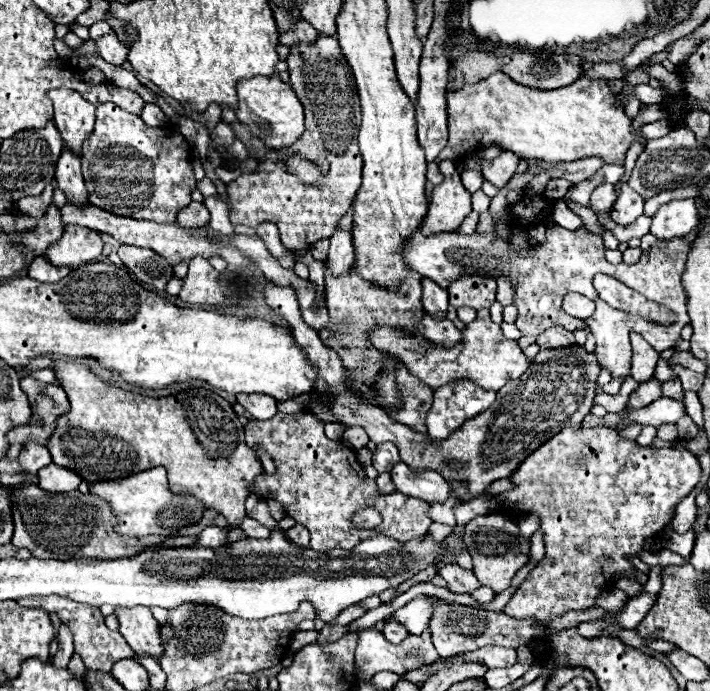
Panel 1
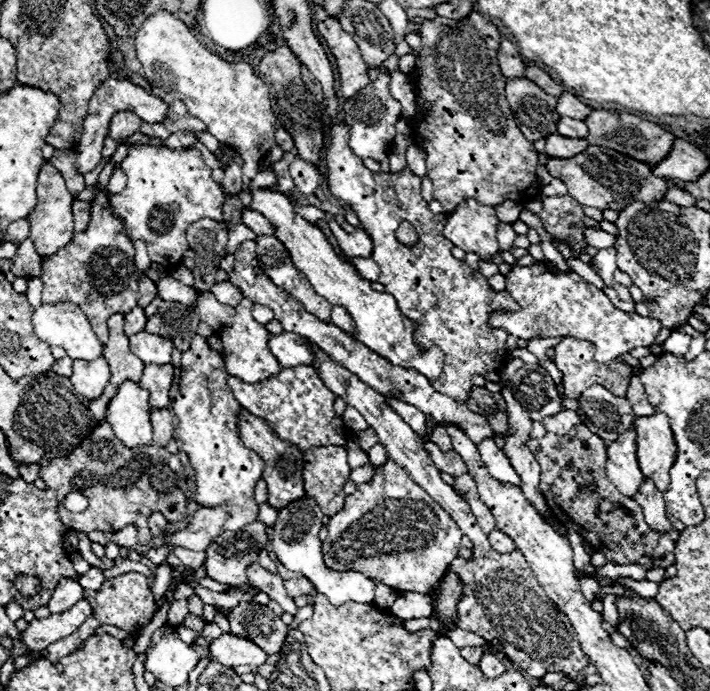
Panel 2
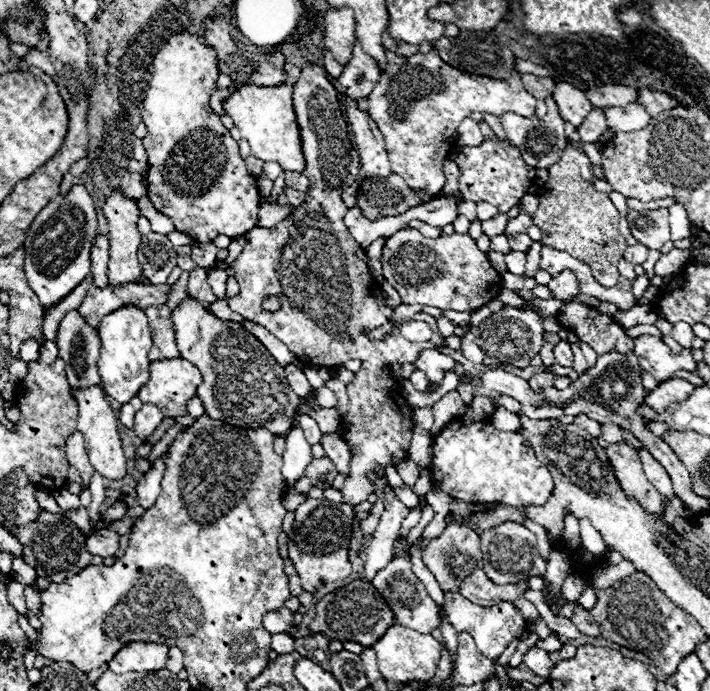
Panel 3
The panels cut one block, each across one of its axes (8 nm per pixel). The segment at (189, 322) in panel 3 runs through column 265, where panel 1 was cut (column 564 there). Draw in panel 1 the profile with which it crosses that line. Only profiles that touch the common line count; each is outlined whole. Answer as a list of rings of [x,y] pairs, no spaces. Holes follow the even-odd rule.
[[[272,282],[266,284],[266,292],[264,292],[264,298],[268,300],[268,306],[280,314],[284,318],[284,322],[292,328],[294,332],[294,338],[300,342],[300,346],[304,346],[306,354],[308,354],[308,360],[312,364],[318,364],[318,382],[316,382],[316,392],[324,394],[324,396],[332,396],[332,402],[330,402],[330,410],[334,412],[336,418],[340,418],[340,422],[346,426],[346,428],[354,428],[354,426],[362,426],[366,428],[368,436],[372,442],[376,444],[382,444],[382,442],[394,442],[400,450],[400,456],[402,460],[412,466],[414,470],[422,470],[422,468],[432,468],[436,472],[440,472],[448,482],[454,482],[454,480],[464,480],[470,484],[470,492],[472,496],[480,496],[494,480],[500,480],[500,478],[508,478],[516,468],[518,464],[528,456],[532,454],[540,444],[544,444],[546,440],[550,440],[552,436],[556,436],[560,430],[568,428],[568,426],[574,426],[574,424],[580,424],[584,420],[586,414],[590,414],[592,406],[594,406],[594,398],[596,398],[596,378],[600,374],[600,364],[596,360],[596,356],[592,352],[586,352],[582,346],[576,346],[574,348],[554,348],[554,350],[540,350],[530,368],[524,372],[524,376],[520,376],[520,380],[512,380],[508,382],[504,388],[500,388],[496,392],[496,402],[486,410],[486,412],[480,412],[478,416],[466,420],[460,428],[456,428],[446,440],[442,442],[436,442],[432,440],[428,434],[420,434],[420,432],[412,432],[408,426],[404,424],[398,424],[394,422],[382,408],[374,406],[372,402],[368,402],[360,392],[354,392],[350,390],[350,380],[348,380],[348,370],[342,368],[342,360],[340,356],[336,356],[334,350],[328,350],[320,338],[318,338],[318,332],[312,330],[300,316],[300,310],[298,310],[298,300],[294,296],[294,290],[292,288],[278,288],[274,286]],[[450,462],[464,462],[464,468],[454,468]]]

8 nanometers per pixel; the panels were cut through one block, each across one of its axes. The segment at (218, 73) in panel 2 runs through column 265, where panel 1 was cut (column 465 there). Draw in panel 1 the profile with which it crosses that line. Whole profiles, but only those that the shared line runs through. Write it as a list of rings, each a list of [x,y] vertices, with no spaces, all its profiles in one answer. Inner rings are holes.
[[[494,72],[486,80],[480,80],[476,84],[464,84],[460,90],[448,90],[446,92],[448,102],[448,146],[440,152],[440,160],[462,160],[474,150],[480,148],[506,148],[512,150],[520,158],[534,158],[534,160],[546,160],[546,162],[574,162],[588,156],[600,156],[606,164],[624,164],[626,150],[638,138],[642,144],[646,140],[642,138],[640,130],[632,132],[630,124],[632,118],[624,114],[624,108],[616,108],[616,94],[608,90],[606,80],[588,80],[586,76],[580,76],[574,84],[556,88],[556,90],[534,90],[522,84],[516,84],[510,76],[504,76],[502,72]]]

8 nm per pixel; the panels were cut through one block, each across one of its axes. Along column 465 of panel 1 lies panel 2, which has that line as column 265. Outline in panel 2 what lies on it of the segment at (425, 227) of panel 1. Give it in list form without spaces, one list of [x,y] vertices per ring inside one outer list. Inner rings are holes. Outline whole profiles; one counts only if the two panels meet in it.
[[[268,188],[254,190],[250,208],[264,214],[268,218],[268,222],[274,224],[274,228],[276,228],[274,236],[288,248],[292,264],[296,264],[296,268],[306,276],[306,280],[312,284],[316,294],[326,298],[330,304],[344,306],[350,312],[354,326],[356,326],[358,342],[372,348],[372,352],[384,356],[388,362],[392,362],[396,366],[402,364],[402,366],[414,368],[416,372],[424,374],[428,380],[436,380],[442,374],[444,352],[440,348],[432,348],[430,352],[420,352],[412,340],[414,324],[398,312],[396,300],[386,292],[372,290],[372,284],[368,280],[364,280],[362,276],[358,276],[354,266],[340,262],[340,258],[336,256],[328,238],[322,234],[322,230],[318,230],[310,222],[306,222],[300,214],[296,214],[294,204],[282,192],[268,190]]]

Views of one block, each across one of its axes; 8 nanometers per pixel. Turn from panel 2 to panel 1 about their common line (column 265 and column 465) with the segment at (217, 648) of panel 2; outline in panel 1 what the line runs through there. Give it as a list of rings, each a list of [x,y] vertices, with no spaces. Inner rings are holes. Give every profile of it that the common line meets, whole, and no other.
[[[484,646],[472,652],[456,654],[464,662],[480,662],[486,668],[508,668],[516,664],[516,650],[504,648],[504,646]]]

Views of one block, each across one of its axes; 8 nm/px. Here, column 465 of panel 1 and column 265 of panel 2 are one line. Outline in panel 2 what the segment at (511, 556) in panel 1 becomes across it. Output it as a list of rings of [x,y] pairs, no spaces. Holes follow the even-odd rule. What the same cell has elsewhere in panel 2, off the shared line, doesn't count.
[[[258,520],[252,524],[246,524],[238,532],[222,532],[220,536],[216,536],[216,540],[206,550],[206,560],[204,560],[206,576],[216,582],[222,582],[222,584],[246,586],[248,584],[246,568],[248,568],[248,564],[258,560],[258,550],[264,548],[266,544],[268,544],[268,532],[266,532],[266,526]]]

